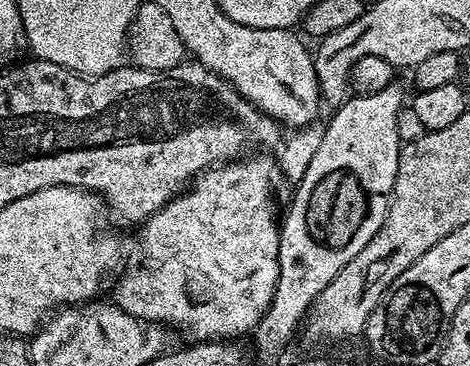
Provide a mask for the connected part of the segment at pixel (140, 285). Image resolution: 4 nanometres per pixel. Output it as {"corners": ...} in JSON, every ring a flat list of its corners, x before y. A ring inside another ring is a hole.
{"corners":[[254,152,241,160,203,170,177,198,145,219,138,247,130,254,131,266,117,275,113,305,143,322,175,326,194,344,249,335,269,312,278,284,280,218,274,215,274,185,280,182,280,167,266,154]]}

